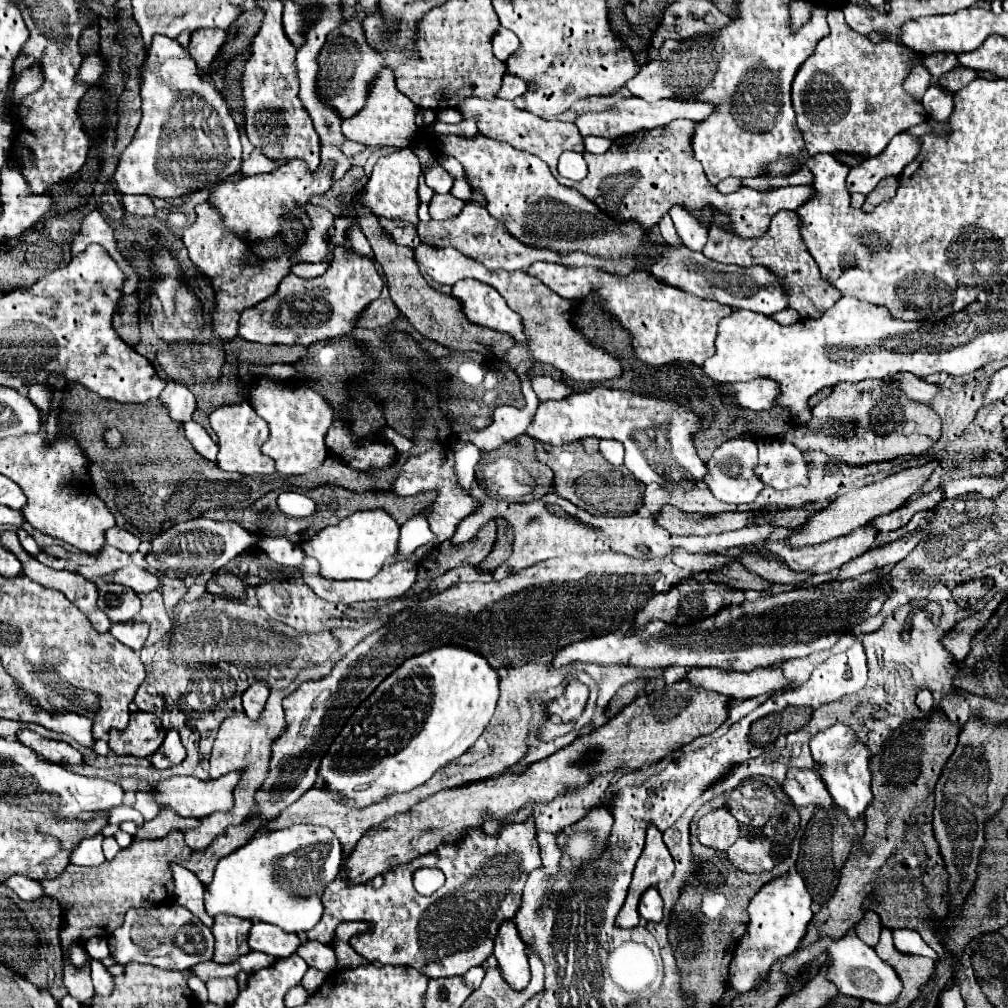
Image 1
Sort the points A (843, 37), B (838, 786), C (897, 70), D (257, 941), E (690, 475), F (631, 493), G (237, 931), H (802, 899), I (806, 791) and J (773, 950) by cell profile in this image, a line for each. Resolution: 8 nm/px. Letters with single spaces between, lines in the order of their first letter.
A C
B
D
E
F
G
H J
I

